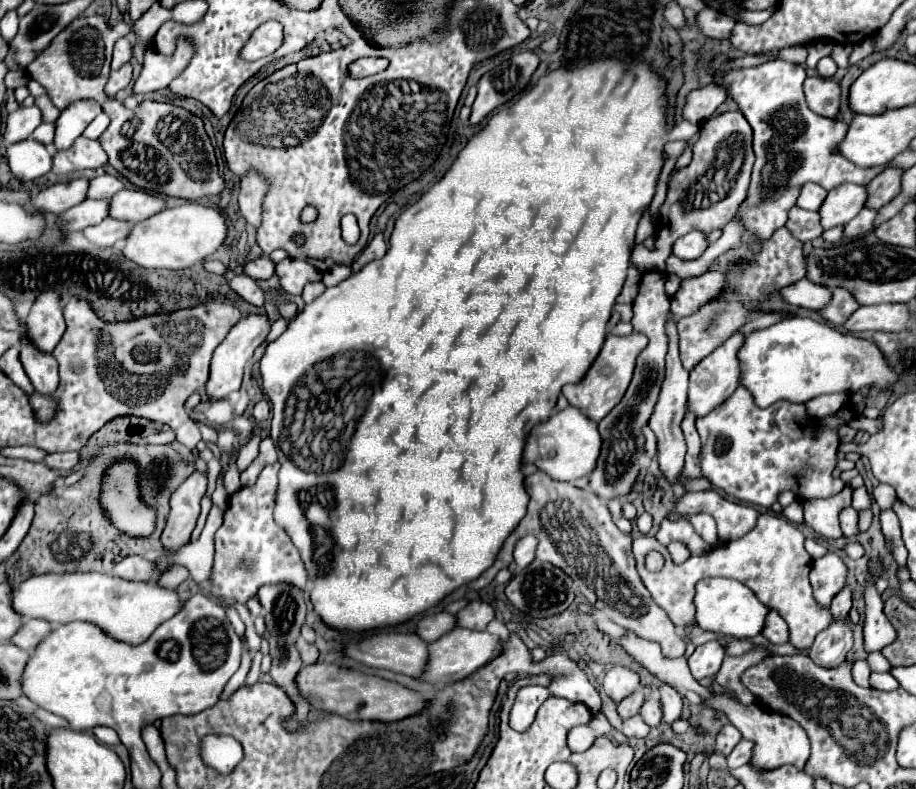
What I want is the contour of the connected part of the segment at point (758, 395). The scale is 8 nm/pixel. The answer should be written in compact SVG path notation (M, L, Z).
M793 316L765 330L747 336L739 350L743 370L741 384L751 390L757 406L767 408L777 400L807 402L821 394L857 392L861 388L877 388L887 392L895 386L895 370L873 340L843 334L827 322Z

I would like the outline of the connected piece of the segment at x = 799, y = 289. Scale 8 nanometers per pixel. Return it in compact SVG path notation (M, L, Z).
M801 278L799 282L783 288L781 294L785 302L811 310L823 310L823 306L827 306L831 300L831 290L827 290L827 286L813 286L813 282L807 278Z

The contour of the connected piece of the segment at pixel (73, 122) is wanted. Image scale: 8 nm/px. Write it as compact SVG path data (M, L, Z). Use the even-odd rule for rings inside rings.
M79 100L69 104L57 124L57 132L55 132L55 148L57 150L67 150L73 146L75 138L79 138L83 134L83 130L89 126L89 122L101 114L101 106L95 100Z

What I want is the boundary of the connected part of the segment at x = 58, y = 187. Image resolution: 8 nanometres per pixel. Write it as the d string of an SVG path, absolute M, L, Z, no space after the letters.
M75 178L63 184L55 184L51 188L41 190L33 196L33 206L41 212L53 212L63 214L71 206L83 202L87 198L87 186L89 178Z

